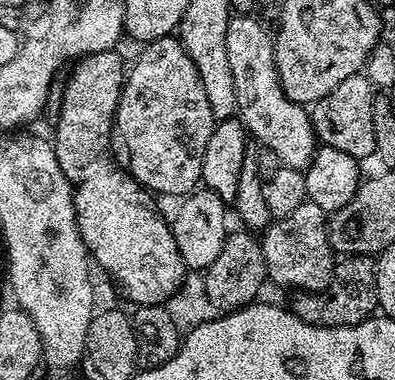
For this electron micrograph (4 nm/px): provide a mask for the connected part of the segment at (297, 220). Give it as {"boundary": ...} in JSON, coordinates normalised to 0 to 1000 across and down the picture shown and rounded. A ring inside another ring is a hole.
{"boundary":[[[775,526],[747,542],[714,579],[691,579],[658,624],[666,679],[676,689],[678,734],[754,771],[818,768],[843,729],[848,666],[833,634],[828,563]]]}

